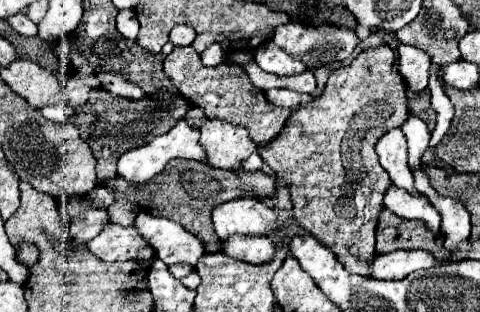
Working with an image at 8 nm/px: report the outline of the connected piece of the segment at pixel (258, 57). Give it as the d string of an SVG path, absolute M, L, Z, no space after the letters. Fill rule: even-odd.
M272 42L260 46L254 54L254 60L260 68L264 68L266 72L274 72L278 76L292 76L306 70L306 66L300 60L288 56L288 52L276 48L276 44Z

